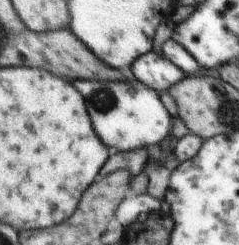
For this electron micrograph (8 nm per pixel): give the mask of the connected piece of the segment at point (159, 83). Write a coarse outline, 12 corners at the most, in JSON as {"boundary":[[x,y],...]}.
{"boundary":[[153,50],[128,71],[158,95],[187,76]]}

